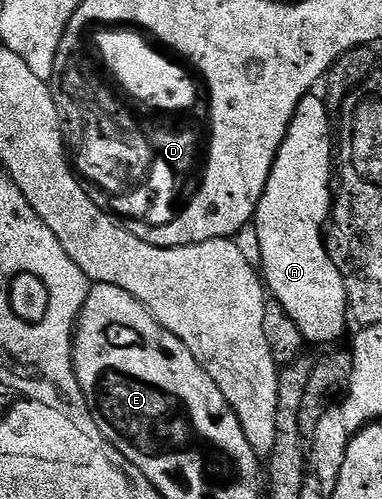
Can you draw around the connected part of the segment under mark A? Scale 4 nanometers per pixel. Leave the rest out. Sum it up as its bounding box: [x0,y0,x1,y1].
[254,95,350,346]

